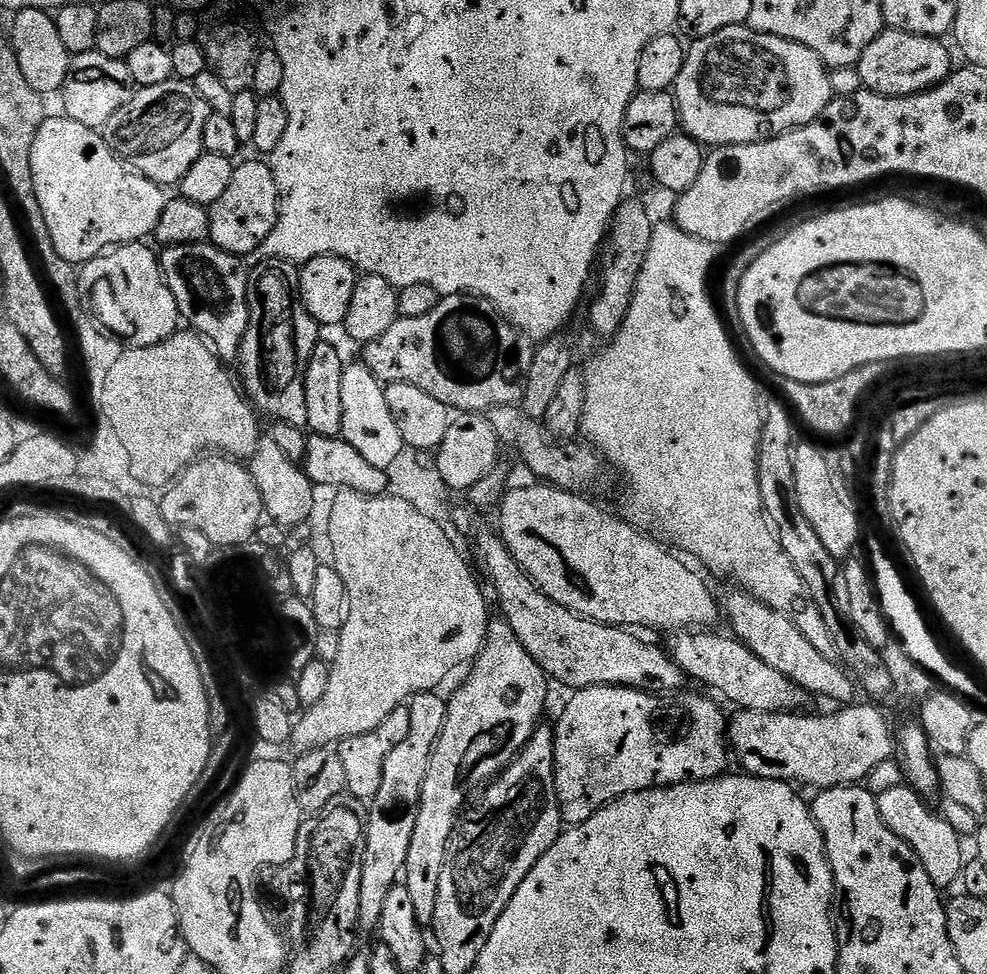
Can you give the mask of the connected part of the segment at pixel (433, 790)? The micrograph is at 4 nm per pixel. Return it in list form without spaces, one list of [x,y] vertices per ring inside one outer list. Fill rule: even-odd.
[[[492,618],[488,622],[488,639],[480,655],[471,665],[472,673],[468,681],[448,700],[446,722],[442,734],[432,751],[426,770],[426,778],[420,787],[420,809],[414,822],[414,838],[410,838],[410,854],[406,854],[406,866],[402,873],[403,883],[408,885],[410,898],[414,901],[414,915],[422,926],[431,925],[434,918],[434,902],[438,902],[438,878],[442,878],[442,866],[446,862],[446,850],[456,831],[460,807],[468,792],[476,787],[487,785],[500,775],[508,763],[516,758],[528,744],[528,739],[541,727],[540,715],[548,700],[549,677],[545,676],[542,666],[524,649],[522,642],[510,630],[502,618]]]

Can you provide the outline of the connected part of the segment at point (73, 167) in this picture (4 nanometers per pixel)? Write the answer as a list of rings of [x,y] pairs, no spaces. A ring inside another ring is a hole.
[[[63,114],[49,115],[42,126],[38,126],[30,154],[30,170],[34,170],[34,194],[38,198],[38,206],[42,206],[42,218],[46,218],[50,242],[54,242],[54,250],[58,250],[58,254],[71,264],[82,266],[121,244],[147,241],[155,233],[158,218],[162,218],[165,189],[129,170],[124,161],[113,154],[97,129],[82,126],[82,122],[74,122]]]

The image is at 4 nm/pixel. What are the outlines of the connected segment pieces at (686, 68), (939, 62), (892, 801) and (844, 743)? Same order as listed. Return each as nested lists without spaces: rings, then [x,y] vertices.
[[[730,26],[726,30],[718,30],[718,34],[710,34],[701,40],[693,39],[691,43],[684,57],[682,74],[678,74],[674,95],[676,105],[680,111],[680,128],[687,135],[693,136],[700,145],[707,146],[709,149],[725,148],[735,144],[756,144],[760,140],[770,140],[773,136],[781,136],[782,133],[790,132],[793,128],[806,126],[817,120],[827,110],[828,103],[834,98],[830,86],[829,69],[820,61],[818,54],[814,54],[814,50],[810,50],[798,42],[790,42],[786,38],[755,32],[755,30],[747,26]]]
[[[895,30],[881,32],[870,46],[866,46],[858,65],[864,88],[883,96],[915,96],[936,87],[954,71],[952,56],[944,43],[943,39],[934,36]]]
[[[901,786],[894,790],[886,790],[878,798],[878,810],[882,814],[882,822],[902,838],[913,850],[917,858],[926,866],[926,874],[930,874],[930,882],[941,890],[947,890],[952,883],[961,879],[966,855],[964,844],[956,833],[956,828],[948,820],[943,820],[934,809],[928,808],[929,801],[915,790]]]
[[[856,702],[851,706],[841,707],[836,710],[840,712],[832,712],[829,716],[800,716],[804,714],[797,714],[795,711],[737,711],[735,713],[737,716],[731,717],[728,725],[728,738],[735,763],[737,760],[744,767],[741,769],[747,775],[767,780],[795,782],[797,785],[809,784],[812,790],[859,785],[861,782],[867,781],[874,766],[893,759],[898,748],[898,740],[894,735],[894,724],[892,728],[887,714],[880,709],[883,707],[872,702],[860,703]]]

